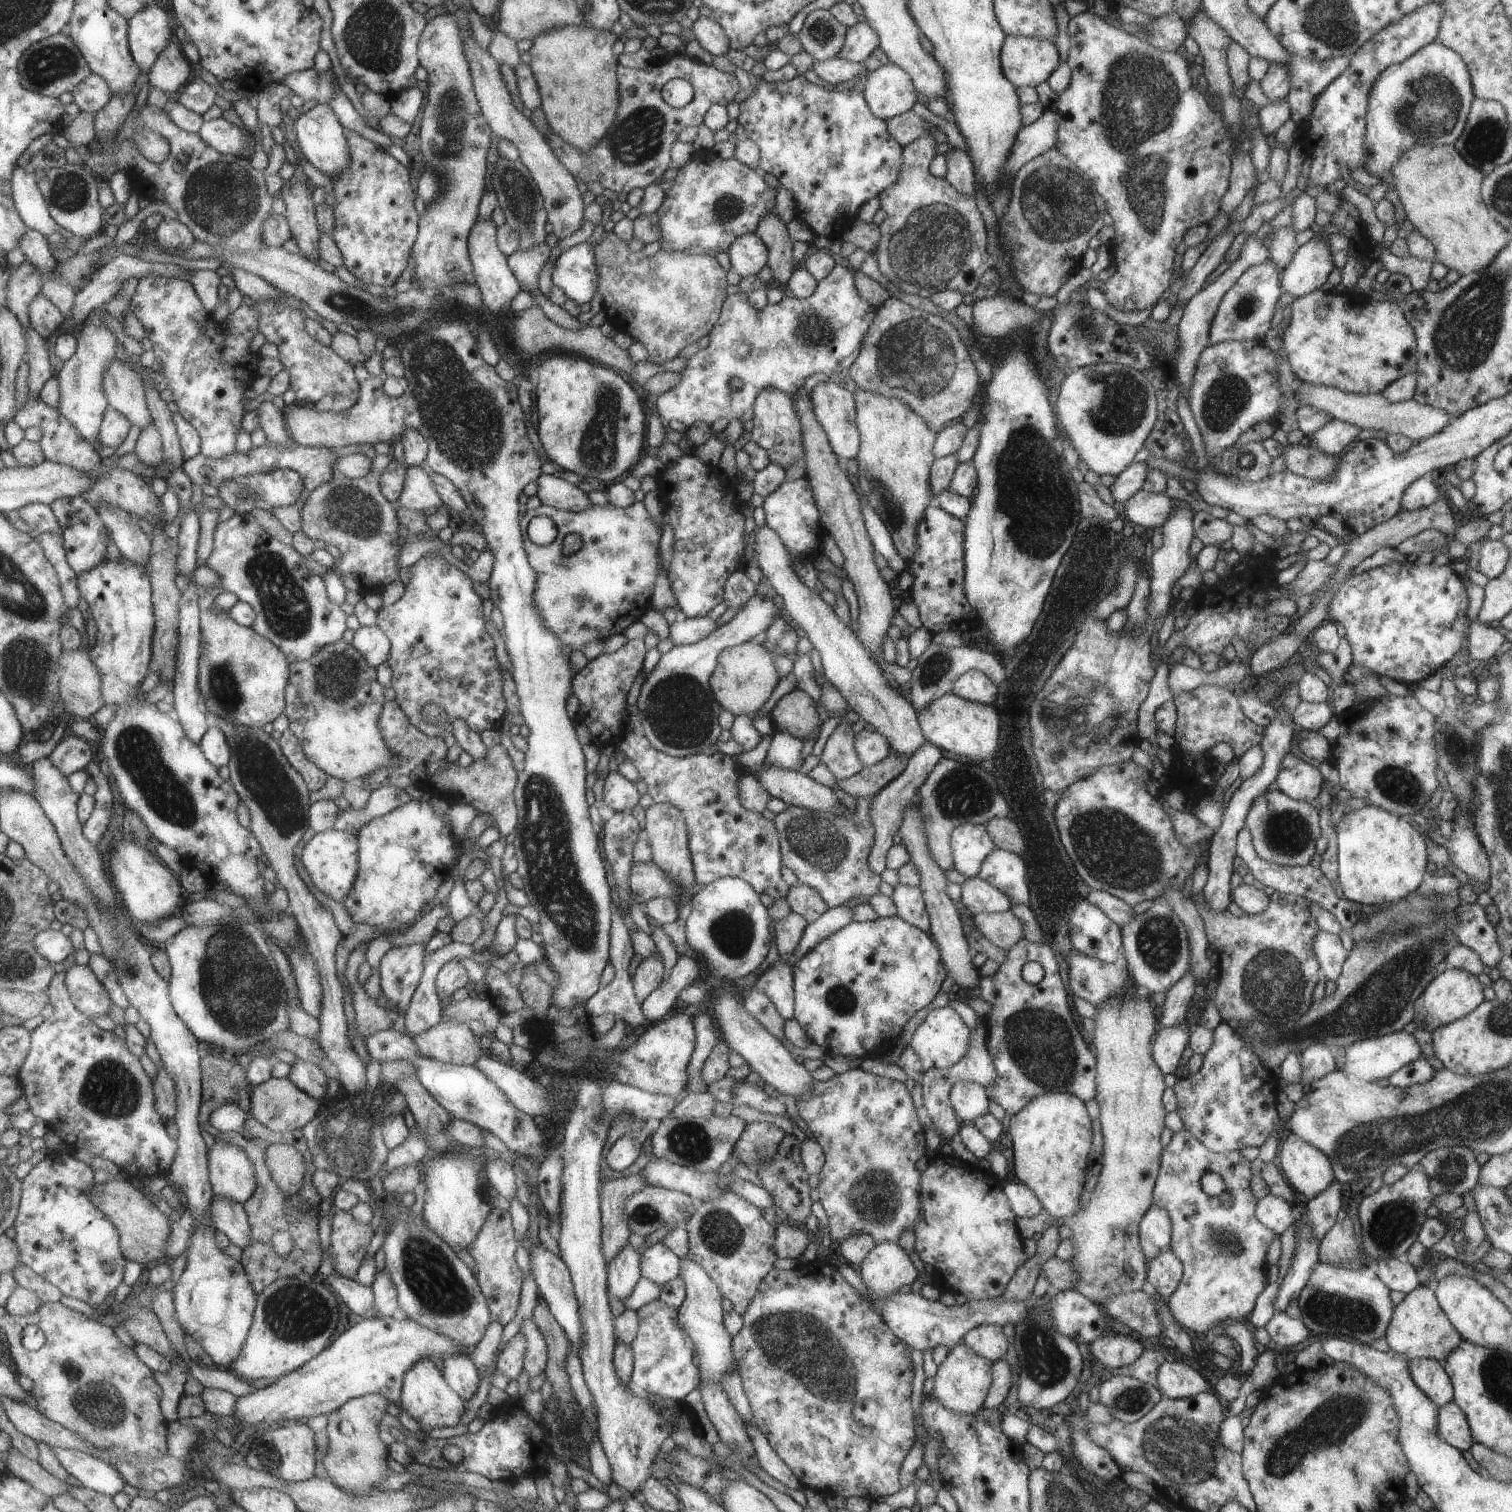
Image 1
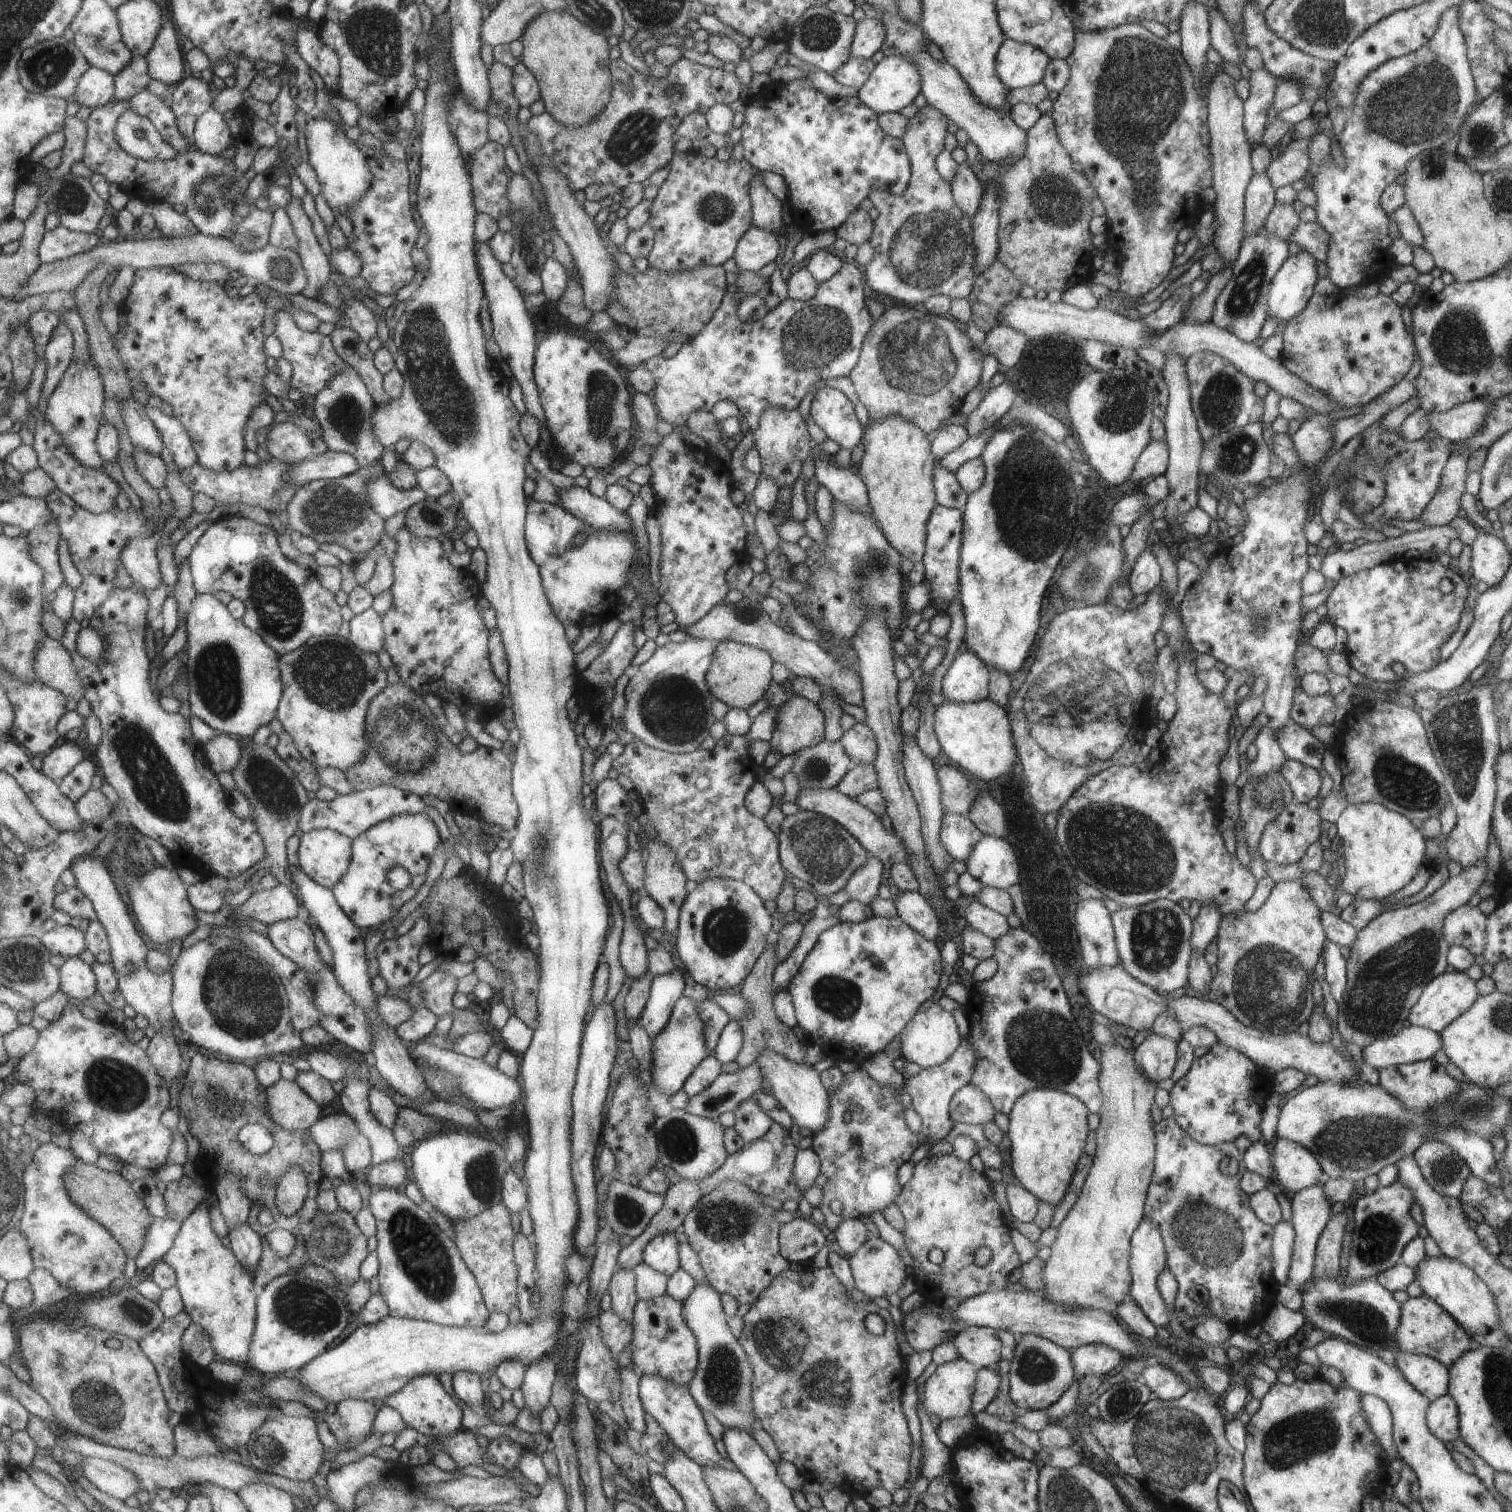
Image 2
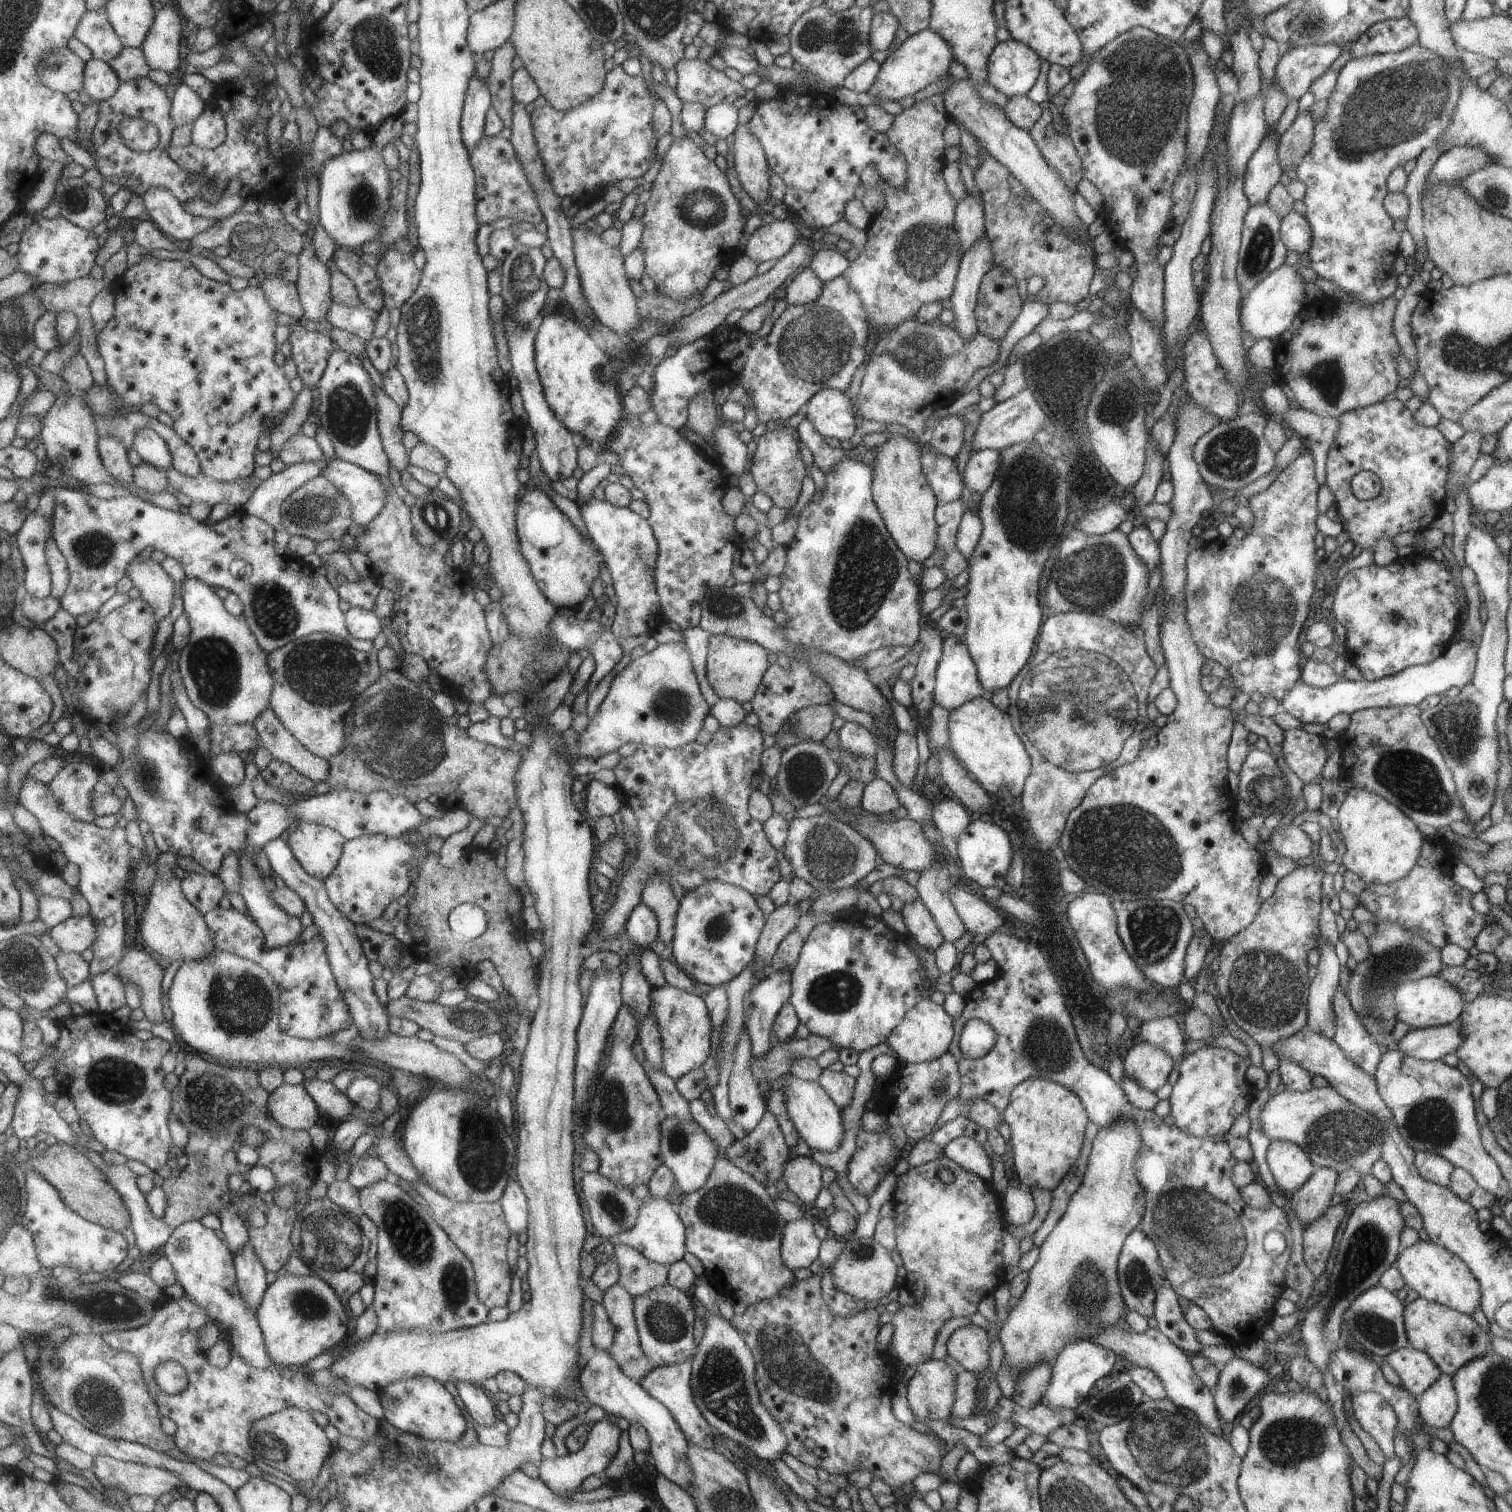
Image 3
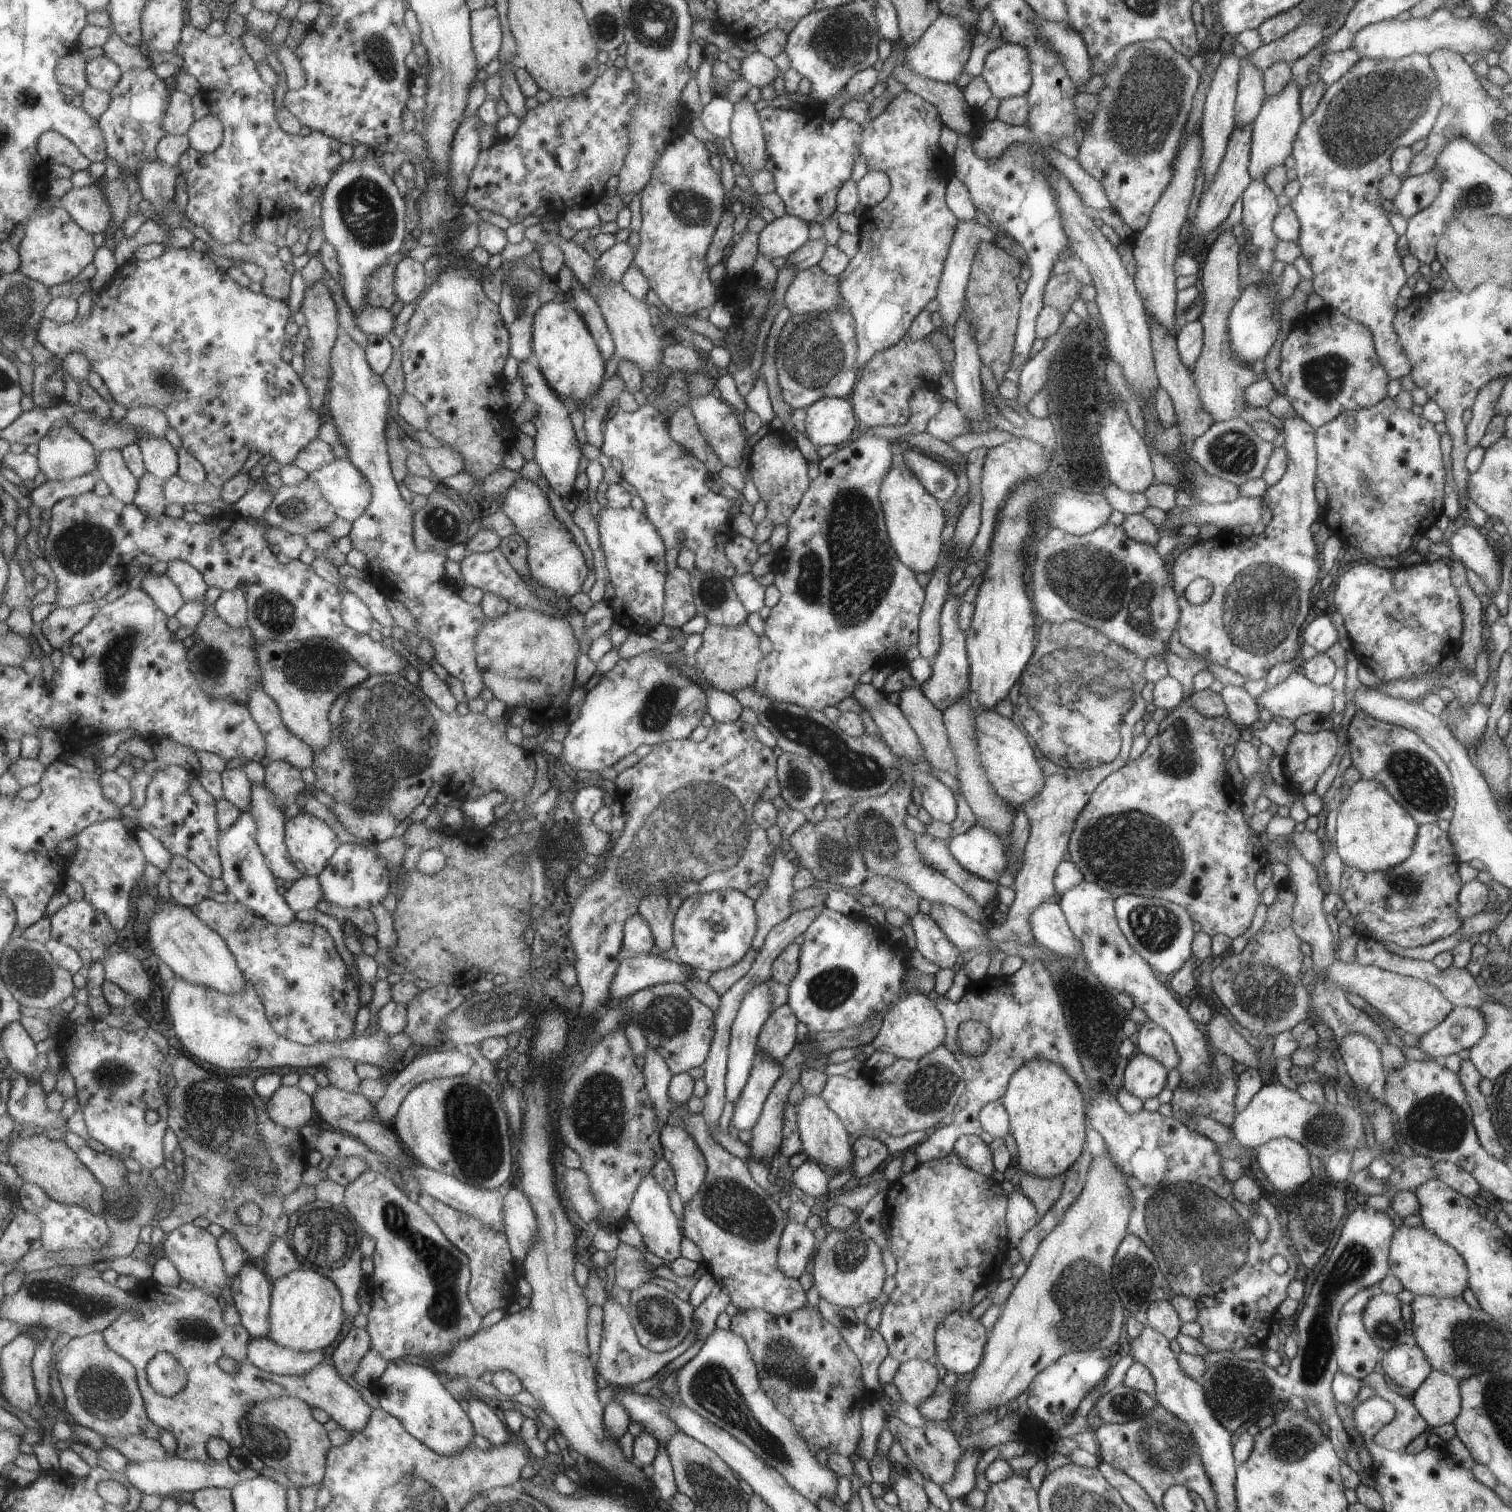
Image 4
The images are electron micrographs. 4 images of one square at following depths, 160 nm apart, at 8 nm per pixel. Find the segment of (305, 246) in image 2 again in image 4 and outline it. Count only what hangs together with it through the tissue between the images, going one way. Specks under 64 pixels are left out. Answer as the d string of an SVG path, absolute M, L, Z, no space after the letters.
M317 281L304 290L305 293L303 294L299 311L305 316L306 322L304 326L307 327L311 348L302 355L304 368L301 379L308 390L313 410L319 410L323 406L325 395L328 392L328 382L332 376L331 353L339 333L337 310L335 302L333 302L333 298L331 298L331 294L329 294L329 290L327 290L327 286L323 282Z

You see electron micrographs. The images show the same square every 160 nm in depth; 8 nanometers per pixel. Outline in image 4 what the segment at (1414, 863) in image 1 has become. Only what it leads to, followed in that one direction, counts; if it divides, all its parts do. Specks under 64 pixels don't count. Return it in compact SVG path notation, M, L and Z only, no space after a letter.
M1359 778L1344 788L1344 797L1337 807L1337 821L1334 841L1339 859L1345 866L1362 872L1388 870L1401 864L1413 849L1418 825L1387 790L1375 782Z

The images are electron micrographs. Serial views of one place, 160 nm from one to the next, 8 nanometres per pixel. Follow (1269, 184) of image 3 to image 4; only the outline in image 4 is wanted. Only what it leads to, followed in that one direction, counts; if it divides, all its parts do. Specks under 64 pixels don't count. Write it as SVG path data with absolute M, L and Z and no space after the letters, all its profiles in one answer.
M1291 76L1291 82L1287 86L1283 86L1283 90L1279 94L1265 96L1258 116L1250 124L1251 143L1247 171L1253 180L1262 180L1271 166L1284 164L1283 160L1291 155L1292 143L1303 119L1301 110L1299 110L1300 94L1301 92L1297 90L1293 76Z

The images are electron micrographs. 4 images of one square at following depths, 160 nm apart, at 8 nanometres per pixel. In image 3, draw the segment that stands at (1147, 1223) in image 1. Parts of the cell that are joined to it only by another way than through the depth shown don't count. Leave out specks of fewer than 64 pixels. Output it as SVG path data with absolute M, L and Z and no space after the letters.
M1133 1229L1123 1241L1117 1261L1118 1285L1127 1310L1138 1312L1146 1319L1153 1314L1157 1288L1169 1284L1164 1275L1154 1242L1141 1229Z

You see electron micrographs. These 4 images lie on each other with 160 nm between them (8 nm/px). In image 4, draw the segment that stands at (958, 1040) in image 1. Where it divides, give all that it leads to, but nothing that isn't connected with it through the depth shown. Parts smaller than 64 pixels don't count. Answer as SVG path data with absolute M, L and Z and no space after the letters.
M909 994L899 1002L891 1004L882 1017L877 1035L868 1044L868 1051L879 1051L893 1054L899 1059L918 1060L921 1056L929 1054L935 1046L943 1043L945 1029L943 1018L937 1012L934 1002L926 998L925 994Z

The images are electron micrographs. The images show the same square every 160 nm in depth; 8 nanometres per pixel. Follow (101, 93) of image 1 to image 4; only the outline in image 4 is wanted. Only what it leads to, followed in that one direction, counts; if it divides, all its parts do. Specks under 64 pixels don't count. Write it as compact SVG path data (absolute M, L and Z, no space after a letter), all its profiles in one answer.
M105 54L88 60L86 72L92 87L103 92L112 92L120 84L123 76L121 66Z

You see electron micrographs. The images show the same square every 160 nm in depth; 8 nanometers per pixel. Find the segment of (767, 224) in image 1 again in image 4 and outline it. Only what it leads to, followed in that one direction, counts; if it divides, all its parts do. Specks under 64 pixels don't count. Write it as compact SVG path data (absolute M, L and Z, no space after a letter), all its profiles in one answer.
M746 96L738 98L733 104L733 116L729 122L729 140L735 151L734 159L743 169L743 175L764 168L765 140L757 111Z

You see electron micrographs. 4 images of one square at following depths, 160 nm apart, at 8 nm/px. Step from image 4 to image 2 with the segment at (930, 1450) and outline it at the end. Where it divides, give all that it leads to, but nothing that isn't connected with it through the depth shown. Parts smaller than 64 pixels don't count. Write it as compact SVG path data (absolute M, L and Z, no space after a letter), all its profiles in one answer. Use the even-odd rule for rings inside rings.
M808 1263L799 1270L782 1270L769 1283L759 1296L749 1305L749 1309L742 1316L743 1328L737 1338L741 1348L747 1355L752 1370L751 1402L754 1418L773 1439L781 1459L791 1462L805 1479L815 1482L831 1481L833 1487L839 1488L852 1497L862 1496L873 1489L886 1490L893 1493L901 1488L908 1479L909 1453L911 1436L907 1429L907 1421L901 1409L900 1396L905 1385L904 1360L895 1342L895 1325L887 1309L877 1306L872 1300L854 1301L849 1298L848 1289L831 1273L828 1266L813 1268ZM867 1314L878 1314L884 1322L885 1329L881 1335L869 1333L863 1326L863 1319Z

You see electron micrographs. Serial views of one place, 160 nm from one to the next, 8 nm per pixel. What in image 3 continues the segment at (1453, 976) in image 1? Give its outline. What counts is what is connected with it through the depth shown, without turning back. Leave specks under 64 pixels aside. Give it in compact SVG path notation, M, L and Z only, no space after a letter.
M1429 975L1416 981L1405 981L1394 987L1396 1018L1409 1028L1438 1027L1457 1020L1465 1007L1461 993L1443 977Z

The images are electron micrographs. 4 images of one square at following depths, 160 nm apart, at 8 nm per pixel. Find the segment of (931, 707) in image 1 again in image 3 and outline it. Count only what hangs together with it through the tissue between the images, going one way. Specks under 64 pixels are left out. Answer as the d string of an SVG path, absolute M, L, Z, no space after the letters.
M987 696L977 697L948 711L946 726L946 747L983 790L995 796L1000 786L1005 784L1013 798L1021 794L1030 769L1030 758L1011 727L1010 718L1005 711L999 710Z

